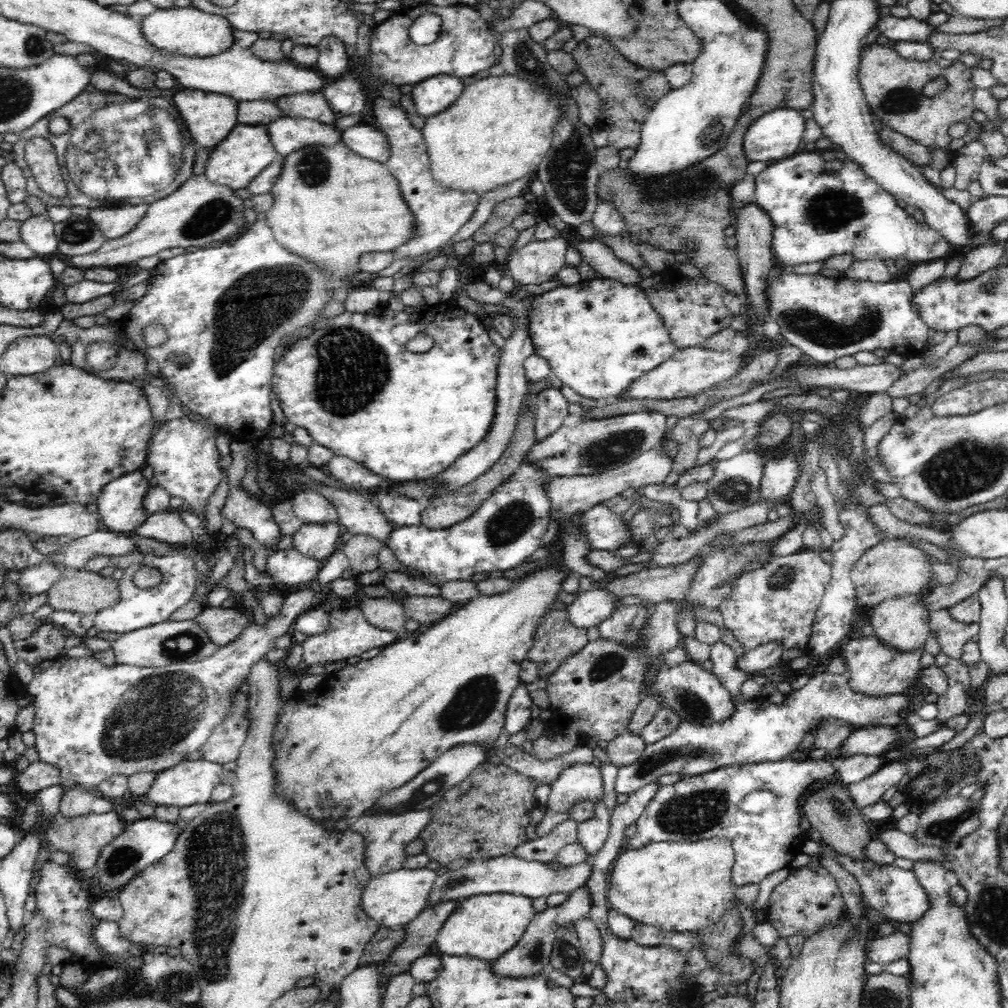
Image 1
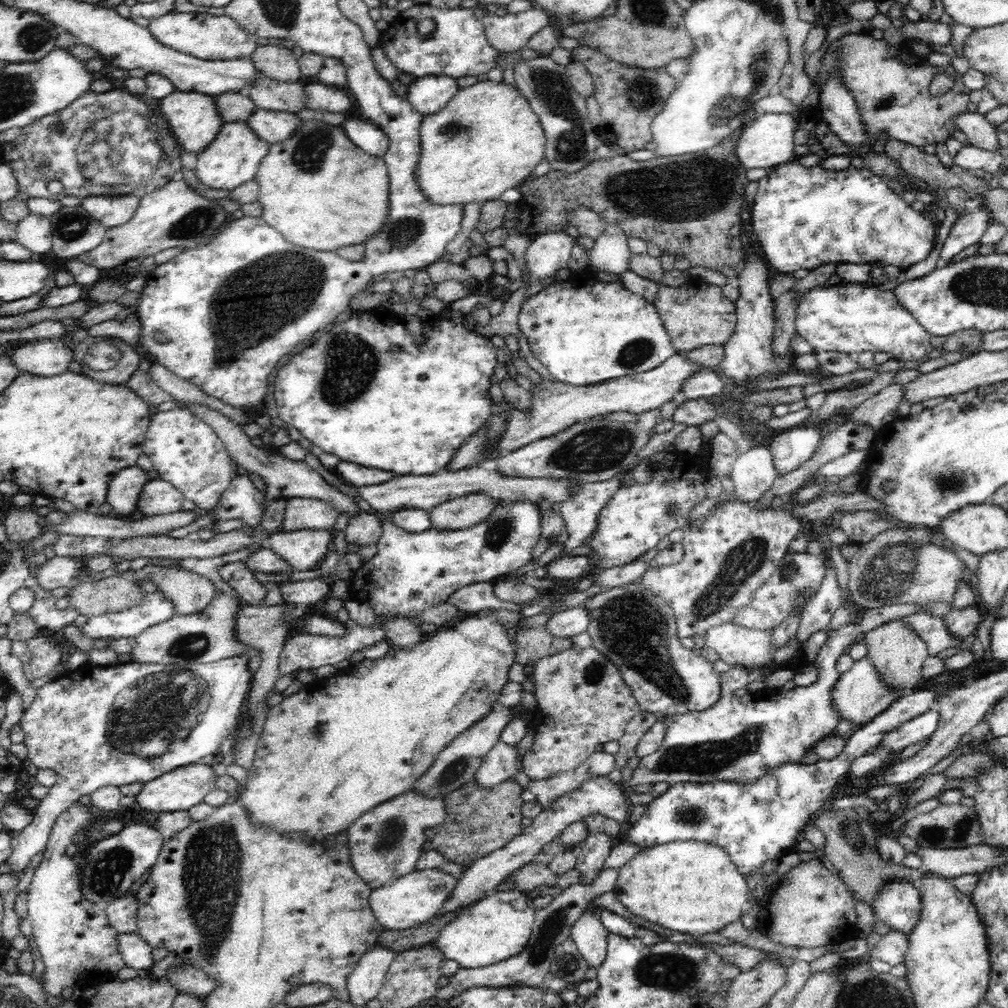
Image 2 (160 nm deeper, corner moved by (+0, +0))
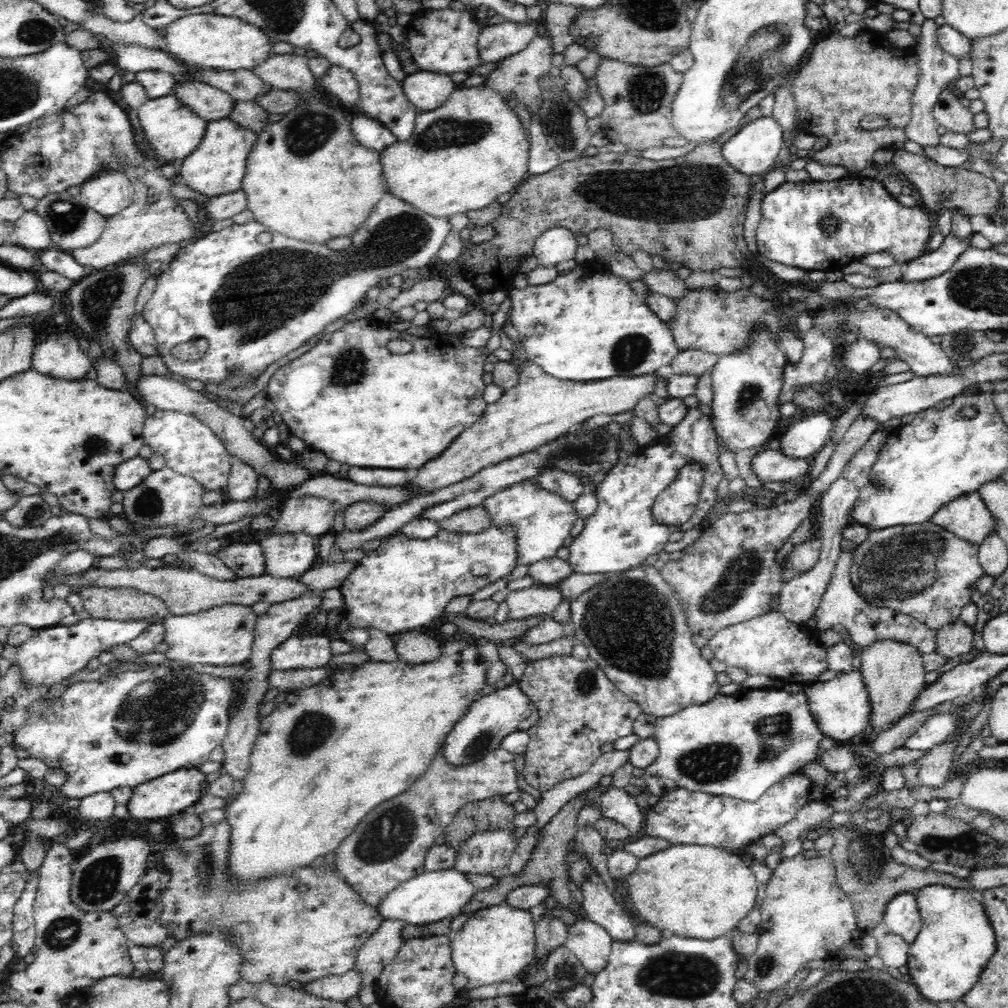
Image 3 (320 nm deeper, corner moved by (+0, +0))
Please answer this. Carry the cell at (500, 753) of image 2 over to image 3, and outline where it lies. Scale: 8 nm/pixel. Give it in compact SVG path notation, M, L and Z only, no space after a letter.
M442 746L429 769L399 794L373 808L334 850L334 868L365 901L378 908L386 893L425 871L426 854L462 805L520 790L514 755L500 747L477 763L454 767L442 758Z

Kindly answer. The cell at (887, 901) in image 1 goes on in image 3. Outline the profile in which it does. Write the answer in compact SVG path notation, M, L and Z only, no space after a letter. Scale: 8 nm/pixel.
M902 892L886 904L884 924L890 933L902 936L908 944L916 940L921 928L921 915L915 893Z

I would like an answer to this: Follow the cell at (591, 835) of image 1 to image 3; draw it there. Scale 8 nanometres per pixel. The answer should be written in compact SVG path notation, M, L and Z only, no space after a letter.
M593 870L592 874L586 876L586 882L582 884L581 912L590 921L602 926L613 941L633 941L635 939L636 922L622 909L622 906L614 901L614 896L606 889L606 884L598 873Z

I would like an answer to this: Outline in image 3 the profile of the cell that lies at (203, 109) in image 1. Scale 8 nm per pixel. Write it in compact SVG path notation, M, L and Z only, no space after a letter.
M172 94L162 96L155 100L148 100L138 109L138 122L144 138L148 140L150 148L154 150L156 158L164 163L171 162L174 166L184 160L198 148L202 137L205 135L206 120L202 120L193 108L182 105Z

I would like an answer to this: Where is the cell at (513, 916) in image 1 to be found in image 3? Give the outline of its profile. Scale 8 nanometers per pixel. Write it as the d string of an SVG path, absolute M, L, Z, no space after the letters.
M505 902L472 913L462 930L453 932L451 938L451 960L456 971L468 979L466 989L516 981L535 960L535 927L530 910L514 908Z

